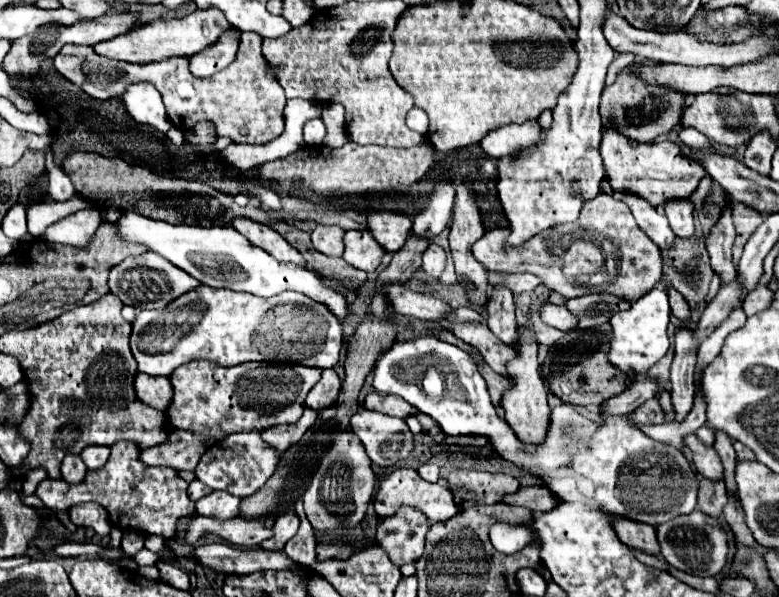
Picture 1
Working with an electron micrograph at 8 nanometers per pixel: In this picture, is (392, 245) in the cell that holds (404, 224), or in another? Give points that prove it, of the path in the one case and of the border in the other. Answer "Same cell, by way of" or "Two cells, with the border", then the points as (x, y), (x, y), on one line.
Same cell, by way of (393, 232)

